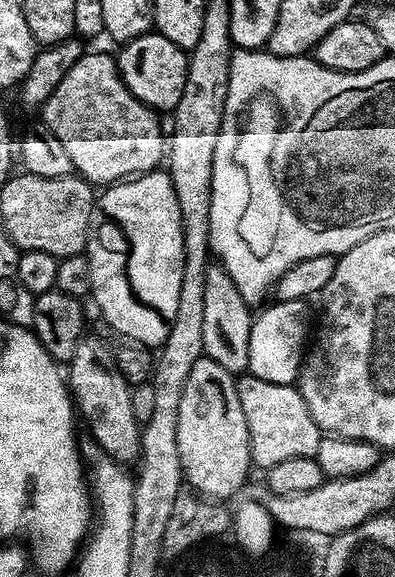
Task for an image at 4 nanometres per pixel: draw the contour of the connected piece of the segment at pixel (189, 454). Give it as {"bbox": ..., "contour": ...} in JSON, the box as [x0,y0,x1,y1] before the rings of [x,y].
{"bbox":[178,357,254,499],"contour":[[[200,357],[198,363],[194,363],[194,368],[186,379],[186,387],[182,387],[182,404],[178,406],[178,455],[185,482],[197,494],[208,499],[234,496],[243,487],[248,472],[253,472],[254,469],[250,431],[246,427],[246,415],[242,415],[242,403],[238,403],[236,377],[218,367],[218,363],[214,363],[214,359],[209,357]]]}

